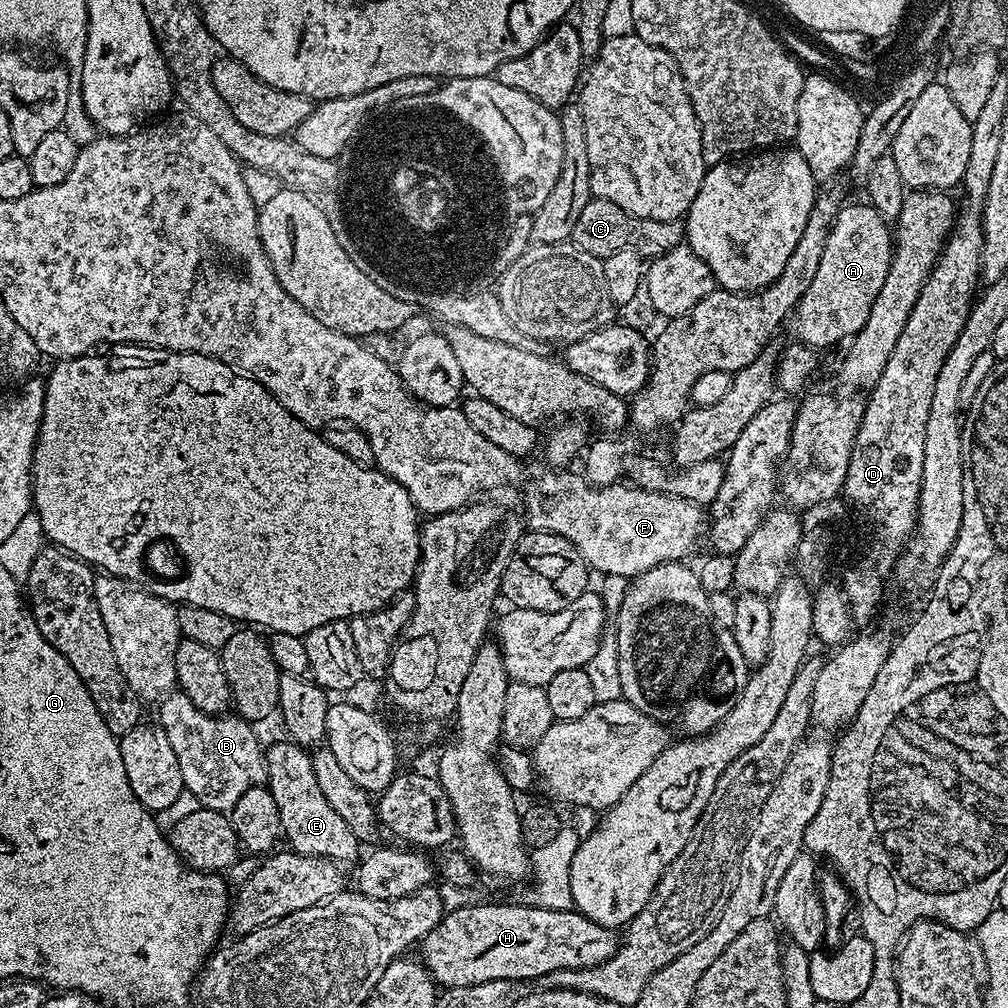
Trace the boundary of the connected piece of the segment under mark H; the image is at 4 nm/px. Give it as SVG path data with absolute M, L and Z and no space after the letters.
M526 902L526 904L464 904L461 908L445 911L444 918L438 926L434 926L434 930L430 930L430 934L426 934L422 941L422 949L424 948L424 956L422 955L422 963L428 969L428 973L432 975L437 985L444 988L461 988L462 986L474 986L482 982L494 982L495 980L506 980L509 982L517 982L516 980L532 980L539 981L540 977L550 974L554 970L570 970L571 968L593 968L602 962L606 962L611 956L619 950L622 940L615 928L603 928L598 926L598 922L590 922L590 918L586 918L578 911L571 910L563 912L562 910L548 910L537 908L534 903Z

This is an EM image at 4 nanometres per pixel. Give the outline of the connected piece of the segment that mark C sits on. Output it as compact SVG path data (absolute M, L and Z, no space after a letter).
M593 198L586 202L582 214L578 214L578 222L574 226L570 240L583 252L597 258L603 258L627 248L637 249L641 257L655 258L685 243L686 224L683 219L643 220L622 210L622 206L614 206L614 202Z

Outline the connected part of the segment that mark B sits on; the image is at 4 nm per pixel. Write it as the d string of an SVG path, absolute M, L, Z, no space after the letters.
M179 690L169 692L159 701L158 707L158 723L166 730L166 738L170 738L187 795L192 795L199 807L231 813L246 790L265 783L266 752L262 744L260 748L260 740L252 729L255 727L249 721L235 714L223 718L206 714Z

